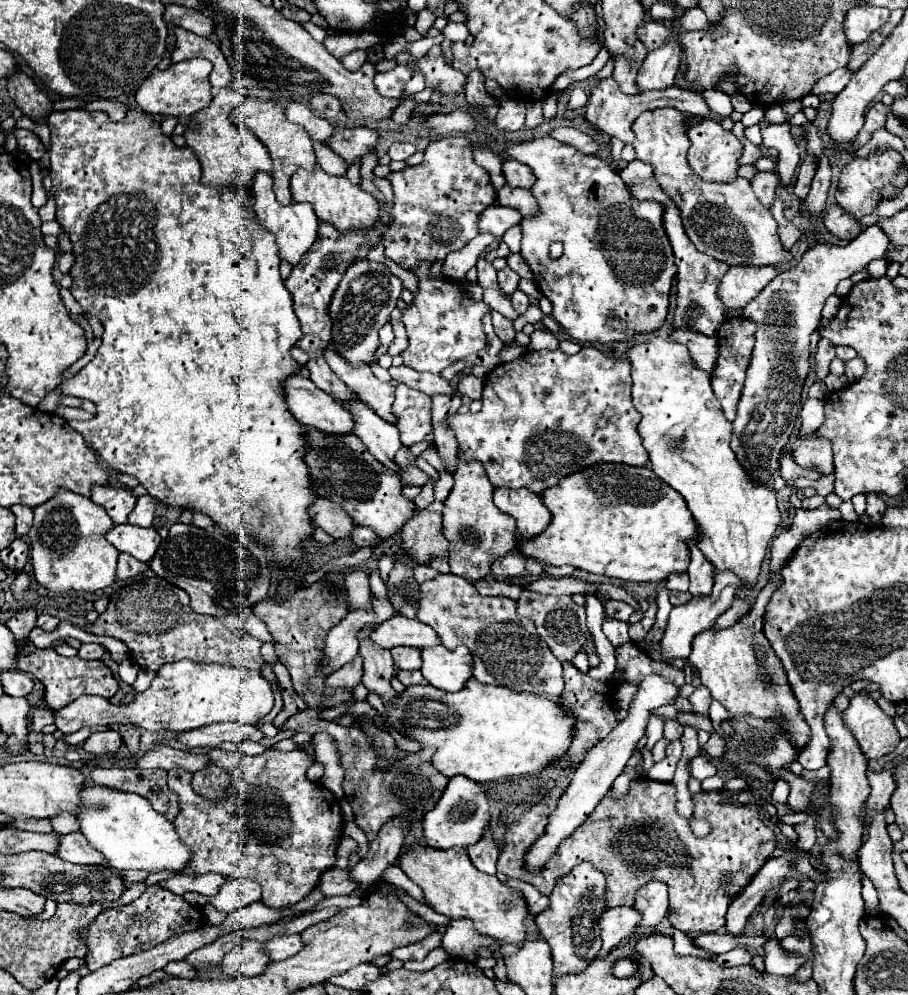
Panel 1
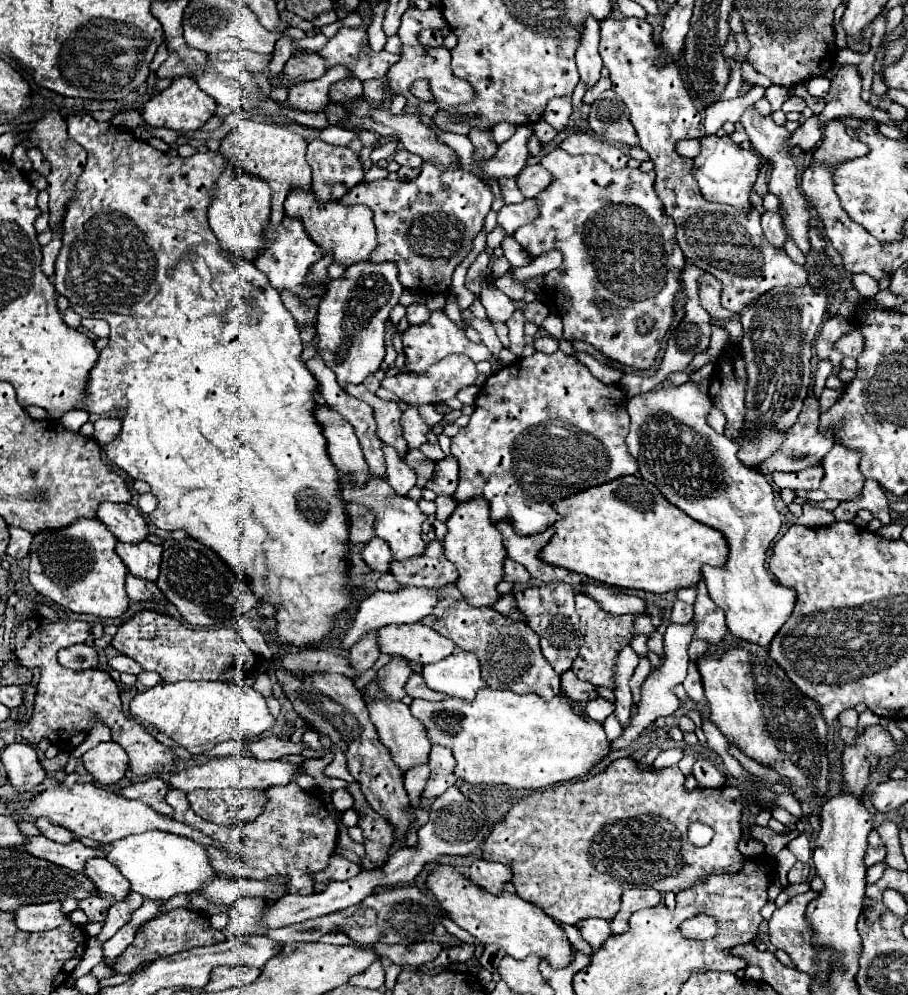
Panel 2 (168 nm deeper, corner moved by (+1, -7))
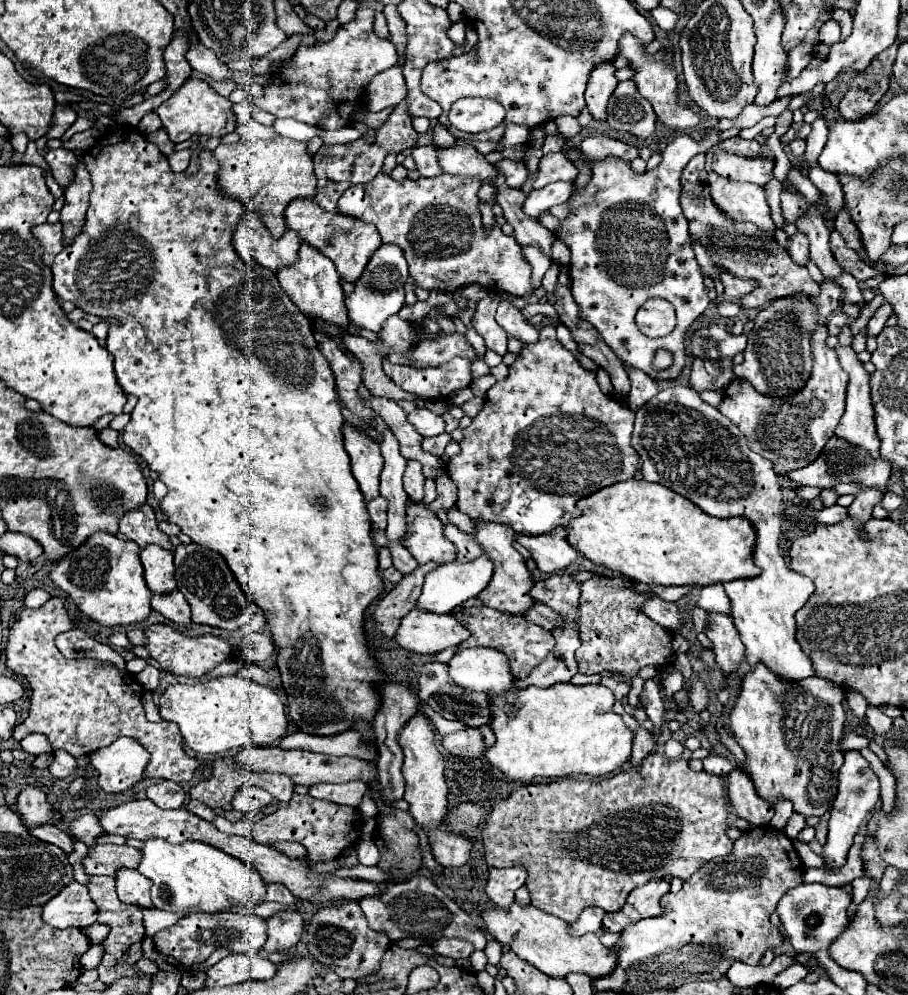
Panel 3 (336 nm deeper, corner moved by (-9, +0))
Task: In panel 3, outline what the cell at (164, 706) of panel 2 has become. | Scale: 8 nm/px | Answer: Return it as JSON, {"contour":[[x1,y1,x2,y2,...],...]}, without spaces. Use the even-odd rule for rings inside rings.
{"contour":[[238,674,194,684,170,684,158,700,158,712,164,720,176,722,184,742,200,754,224,754,246,746,272,746,286,736,288,728,288,716,278,694]]}

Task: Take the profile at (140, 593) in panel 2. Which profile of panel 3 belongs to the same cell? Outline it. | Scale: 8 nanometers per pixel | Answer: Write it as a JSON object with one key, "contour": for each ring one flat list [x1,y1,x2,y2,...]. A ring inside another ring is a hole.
{"contour":[[178,590,168,592,168,594,154,594,152,592,152,608,182,626,188,626,192,622,190,620,190,606]]}

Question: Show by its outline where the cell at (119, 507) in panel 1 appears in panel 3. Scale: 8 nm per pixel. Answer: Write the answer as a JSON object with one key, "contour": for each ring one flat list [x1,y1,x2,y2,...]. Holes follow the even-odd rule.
{"contour":[[148,504,128,510,120,520,120,528,116,536,122,540,132,540,140,548,144,548,146,544,158,544,162,548,172,548,168,542,168,536,158,528,154,510]]}

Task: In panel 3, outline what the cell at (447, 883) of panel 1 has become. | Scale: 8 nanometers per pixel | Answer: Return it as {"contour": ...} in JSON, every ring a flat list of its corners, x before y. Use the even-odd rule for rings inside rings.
{"contour":[[488,902,482,910,482,920,492,938,496,938,504,946,510,946,522,960,552,978,564,978,570,972,582,972,590,978,596,978,602,974,610,974,610,970,614,968,616,958,612,952,608,952,608,948,600,944,598,934,572,936,564,920,532,904,520,906,518,902,514,902,510,908,500,908]]}

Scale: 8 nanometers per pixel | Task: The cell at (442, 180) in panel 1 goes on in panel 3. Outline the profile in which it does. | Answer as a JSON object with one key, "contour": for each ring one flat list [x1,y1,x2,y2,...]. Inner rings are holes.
{"contour":[[380,172,372,182,364,182,346,190,338,202,338,212,356,216,364,222,372,222,378,228,384,244,400,246,410,266,410,278,420,288,454,292,468,284,482,284,496,292,508,292,526,298,532,294,532,268,522,258,522,248,514,236,505,235,497,223,492,226,490,234,484,234,484,226,480,220,482,200,478,198,480,186,482,180,470,176,440,174,434,178,398,182,390,174]]}

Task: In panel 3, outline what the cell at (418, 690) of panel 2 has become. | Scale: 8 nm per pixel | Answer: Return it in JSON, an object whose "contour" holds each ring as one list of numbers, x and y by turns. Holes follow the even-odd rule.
{"contour":[[440,662,424,664,418,684,420,684,420,688,418,688,420,700,430,704,444,718,462,720,468,726,484,726,484,724,488,724,488,718,490,718,488,694,474,694,470,690,462,690,462,688,454,686,454,682,450,682,450,676,446,676,446,664,440,664]]}

